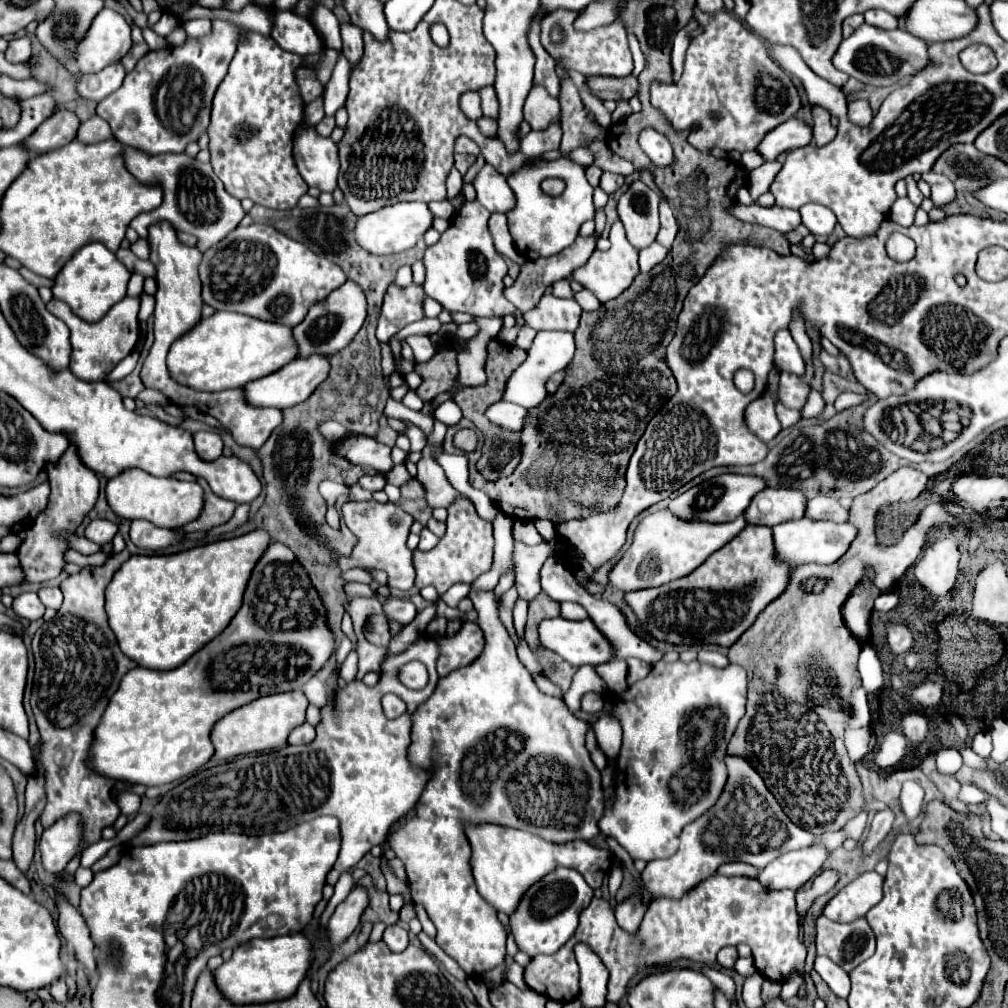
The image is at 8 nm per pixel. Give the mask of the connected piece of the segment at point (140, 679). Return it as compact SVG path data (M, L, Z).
M271 543L253 569L243 607L219 637L207 643L177 669L153 671L135 667L133 671L129 671L95 731L89 765L105 777L149 787L177 781L211 761L215 753L215 747L211 743L211 729L223 715L263 695L301 689L325 665L335 647L335 635L329 627L327 609L317 595L317 589L313 587L307 571L303 571L305 569L299 565L295 553L289 547L285 547L283 543Z

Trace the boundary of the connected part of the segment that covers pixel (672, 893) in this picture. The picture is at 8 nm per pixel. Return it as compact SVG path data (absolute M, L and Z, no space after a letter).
M727 755L727 783L717 803L701 815L701 819L691 821L681 833L681 849L669 859L649 861L645 871L641 873L645 887L653 893L653 897L681 897L703 879L711 877L721 863L729 861L745 861L757 869L763 869L767 863L783 855L785 851L809 847L809 843L825 843L829 849L839 849L849 839L847 831L841 829L837 833L813 835L793 825L789 817L783 813L777 799L767 789L761 775L749 765L747 759L739 755Z

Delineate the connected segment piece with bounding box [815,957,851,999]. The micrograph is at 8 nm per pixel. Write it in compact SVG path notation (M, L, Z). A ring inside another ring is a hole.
M817 957L815 959L815 971L821 975L821 979L831 987L831 991L837 997L847 999L847 995L851 991L851 983L849 983L849 975L845 971L841 971L841 967L837 967L831 959Z

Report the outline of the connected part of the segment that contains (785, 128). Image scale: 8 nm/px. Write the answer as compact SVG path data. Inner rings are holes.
M791 117L789 121L781 123L777 129L769 131L765 135L765 141L759 143L757 151L767 159L767 161L773 161L777 159L779 153L783 151L791 151L791 149L797 149L797 147L805 147L809 145L813 139L813 131L807 123Z

